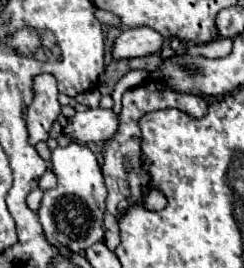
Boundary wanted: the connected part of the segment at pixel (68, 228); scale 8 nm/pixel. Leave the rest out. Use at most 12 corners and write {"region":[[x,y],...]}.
{"region":[[86,144],[52,150],[38,208],[54,246],[104,240],[106,186]]}

